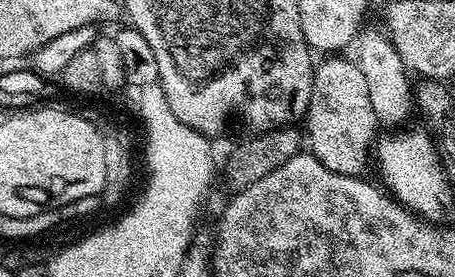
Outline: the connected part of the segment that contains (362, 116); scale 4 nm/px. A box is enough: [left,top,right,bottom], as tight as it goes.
[303,57,379,177]

